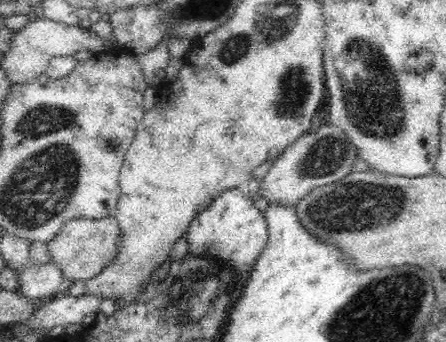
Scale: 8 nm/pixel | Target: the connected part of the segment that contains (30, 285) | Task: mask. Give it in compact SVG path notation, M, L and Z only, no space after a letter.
M51 261L43 265L31 265L27 270L24 270L18 276L19 286L18 293L30 298L32 301L47 301L52 299L57 294L59 285L64 281L62 272Z

